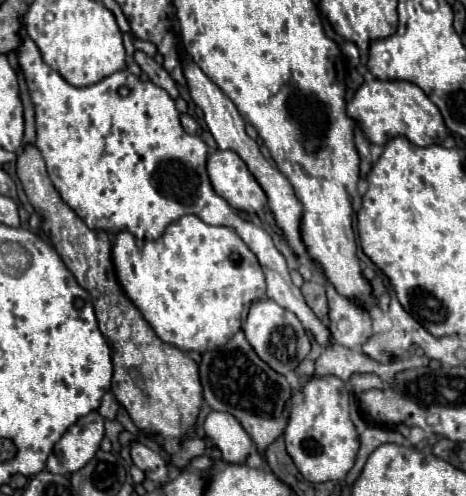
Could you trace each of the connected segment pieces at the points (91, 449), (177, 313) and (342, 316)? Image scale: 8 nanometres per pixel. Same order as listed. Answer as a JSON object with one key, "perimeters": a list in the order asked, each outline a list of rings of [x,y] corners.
{"perimeters":[[[[97,411],[81,417],[55,443],[47,459],[47,471],[69,475],[83,469],[83,465],[87,465],[87,461],[97,453],[104,436],[104,419]]],[[[183,215],[171,223],[155,241],[141,245],[131,233],[121,231],[113,241],[113,265],[125,295],[141,311],[157,337],[181,351],[211,351],[225,345],[241,329],[245,303],[265,295],[265,275],[255,253],[245,245],[233,227],[207,225],[197,215]]],[[[327,283],[327,299],[329,299],[329,319],[331,319],[329,329],[333,333],[335,343],[343,347],[363,345],[371,335],[369,311],[341,297],[329,283]]]]}

